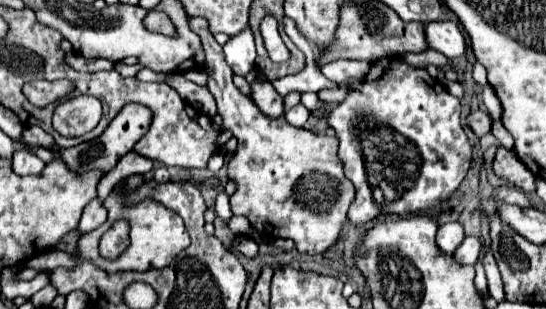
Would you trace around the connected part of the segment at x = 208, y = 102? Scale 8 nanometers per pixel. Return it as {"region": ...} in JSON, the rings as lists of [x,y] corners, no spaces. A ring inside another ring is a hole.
{"region":[[[169,74],[167,76],[167,84],[177,90],[177,94],[185,100],[185,102],[201,102],[203,104],[203,112],[207,116],[215,116],[217,114],[217,108],[215,108],[215,98],[211,96],[211,92],[207,88],[201,88],[193,82],[189,82],[185,76],[181,74]]]}

